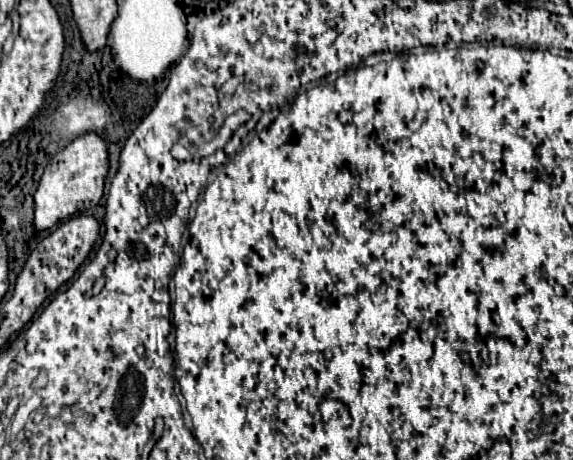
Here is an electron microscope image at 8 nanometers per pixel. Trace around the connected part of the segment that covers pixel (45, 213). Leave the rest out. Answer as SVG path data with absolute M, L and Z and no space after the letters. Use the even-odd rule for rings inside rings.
M86 133L74 139L62 153L54 157L54 161L44 169L38 191L34 195L36 211L34 211L34 225L38 231L54 227L60 219L72 217L80 211L96 207L104 195L104 183L110 167L108 143L96 135Z

